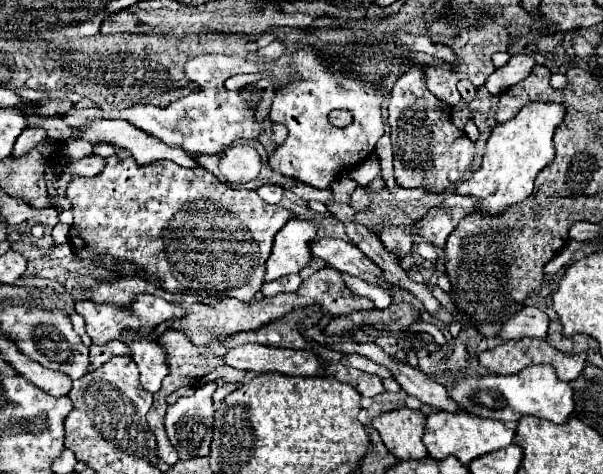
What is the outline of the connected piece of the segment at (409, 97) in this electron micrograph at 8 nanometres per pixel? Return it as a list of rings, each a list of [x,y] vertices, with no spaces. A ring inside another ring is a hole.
[[[414,66],[394,82],[390,94],[390,140],[394,150],[394,176],[402,188],[426,188],[432,194],[444,194],[450,184],[460,180],[474,156],[474,142],[460,132],[446,112],[436,106],[440,100],[426,88],[426,66]]]

